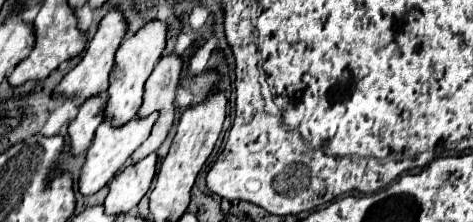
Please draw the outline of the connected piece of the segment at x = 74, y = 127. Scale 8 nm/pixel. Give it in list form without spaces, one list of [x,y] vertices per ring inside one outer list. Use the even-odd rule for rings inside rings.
[[[97,94],[95,98],[89,98],[79,108],[77,118],[69,124],[69,140],[73,154],[81,154],[91,146],[95,130],[103,122],[103,102],[107,102],[107,94]]]

